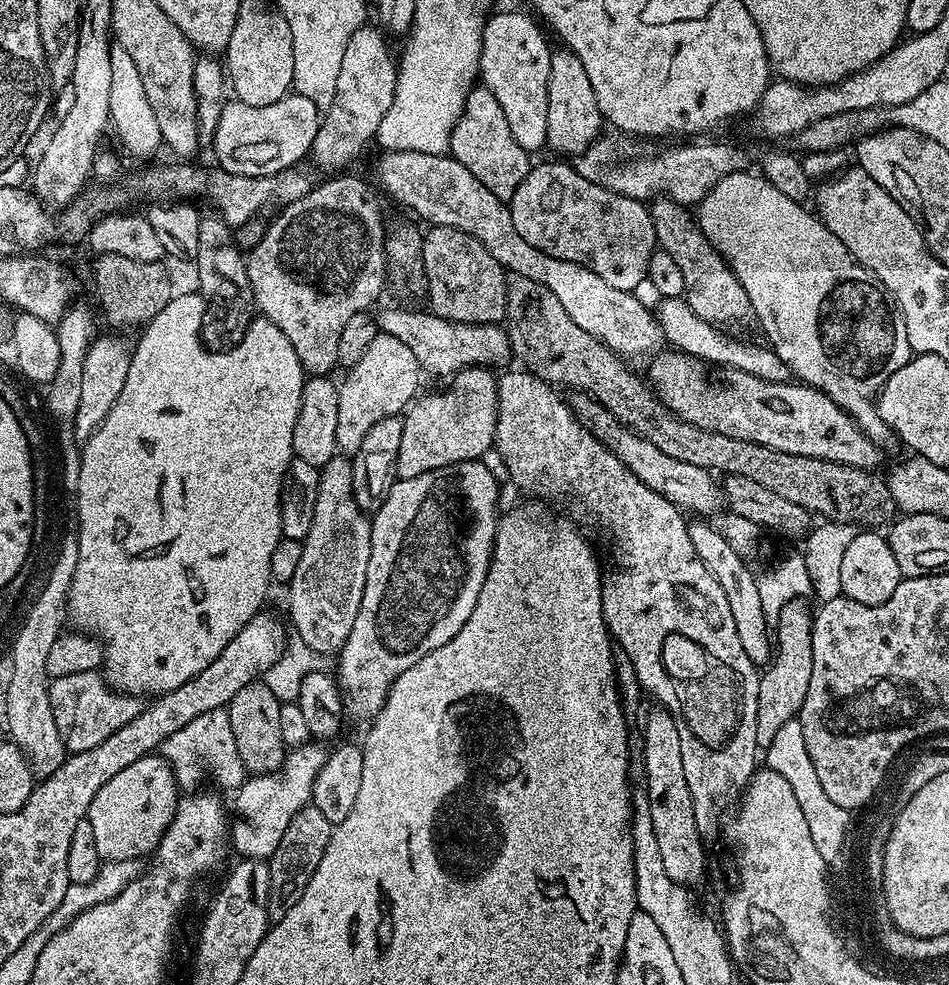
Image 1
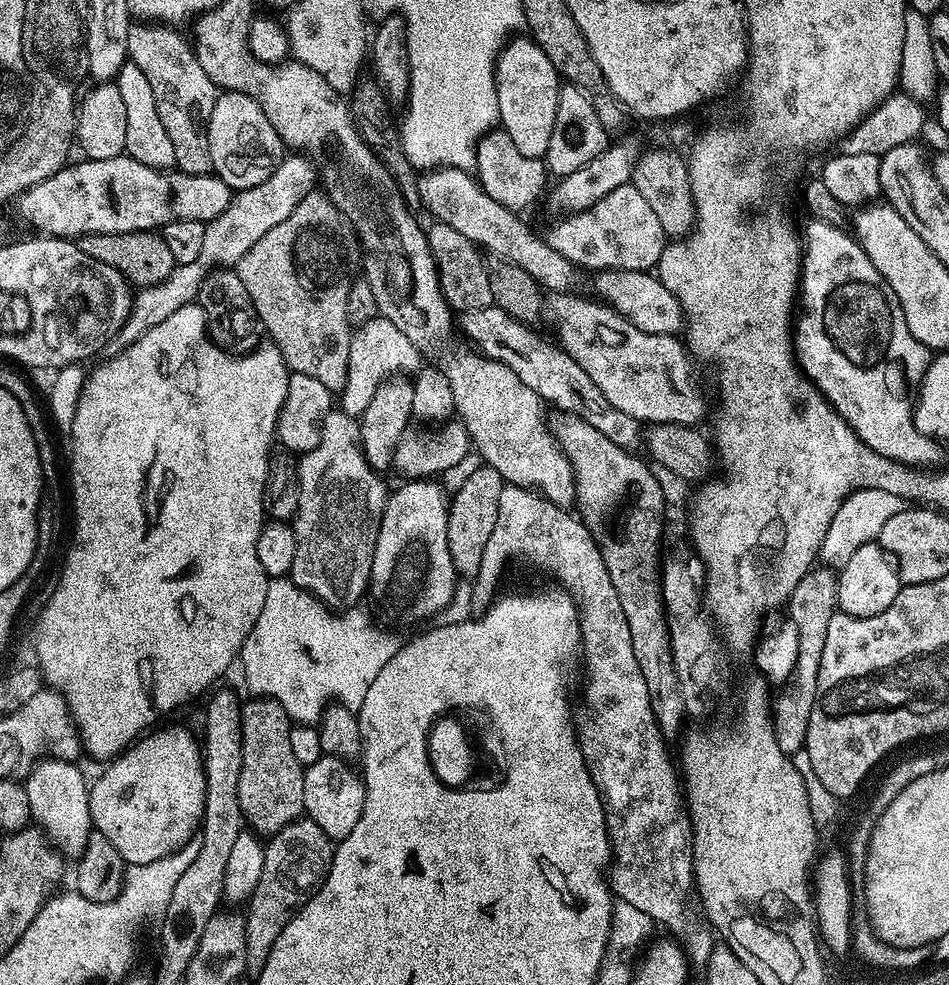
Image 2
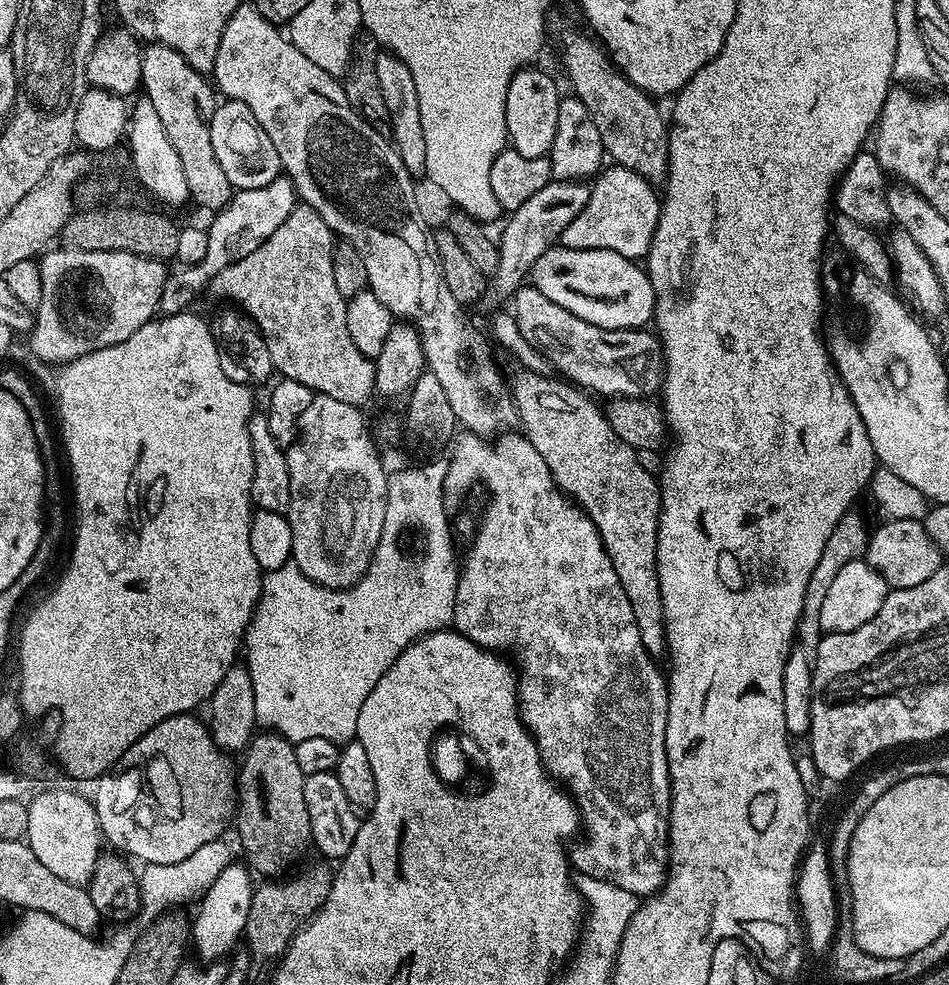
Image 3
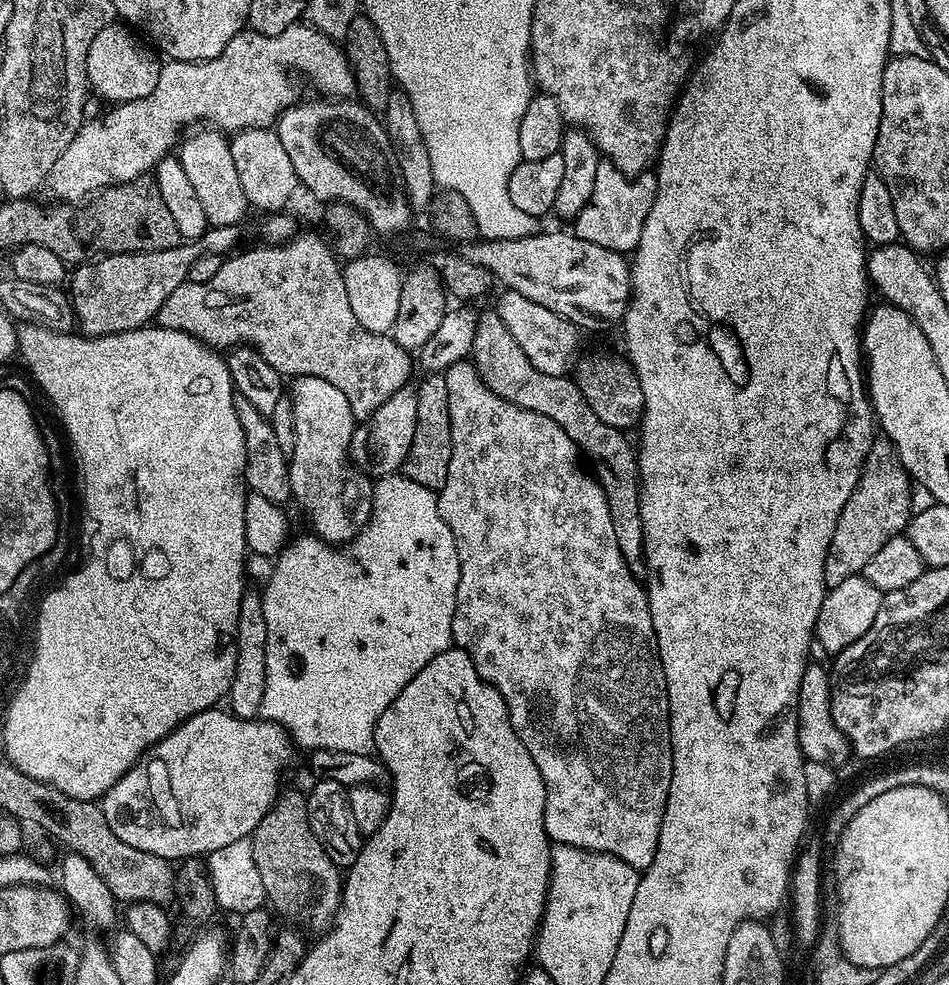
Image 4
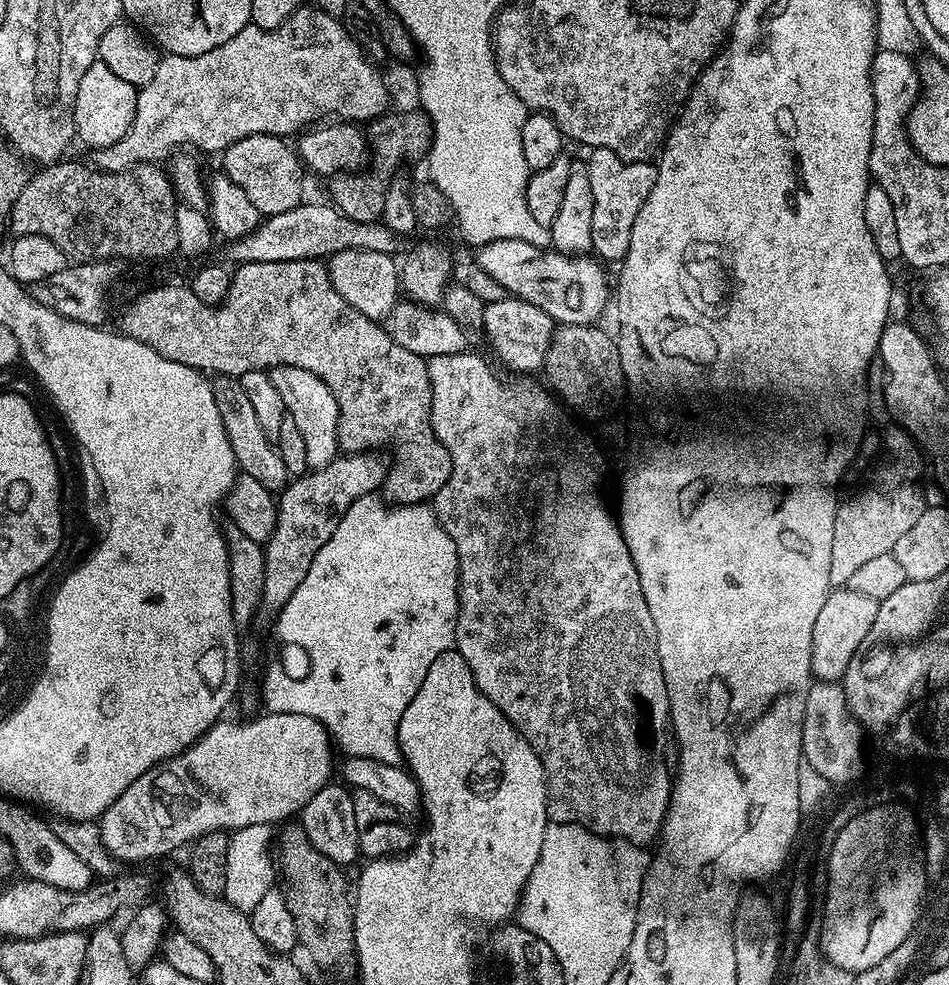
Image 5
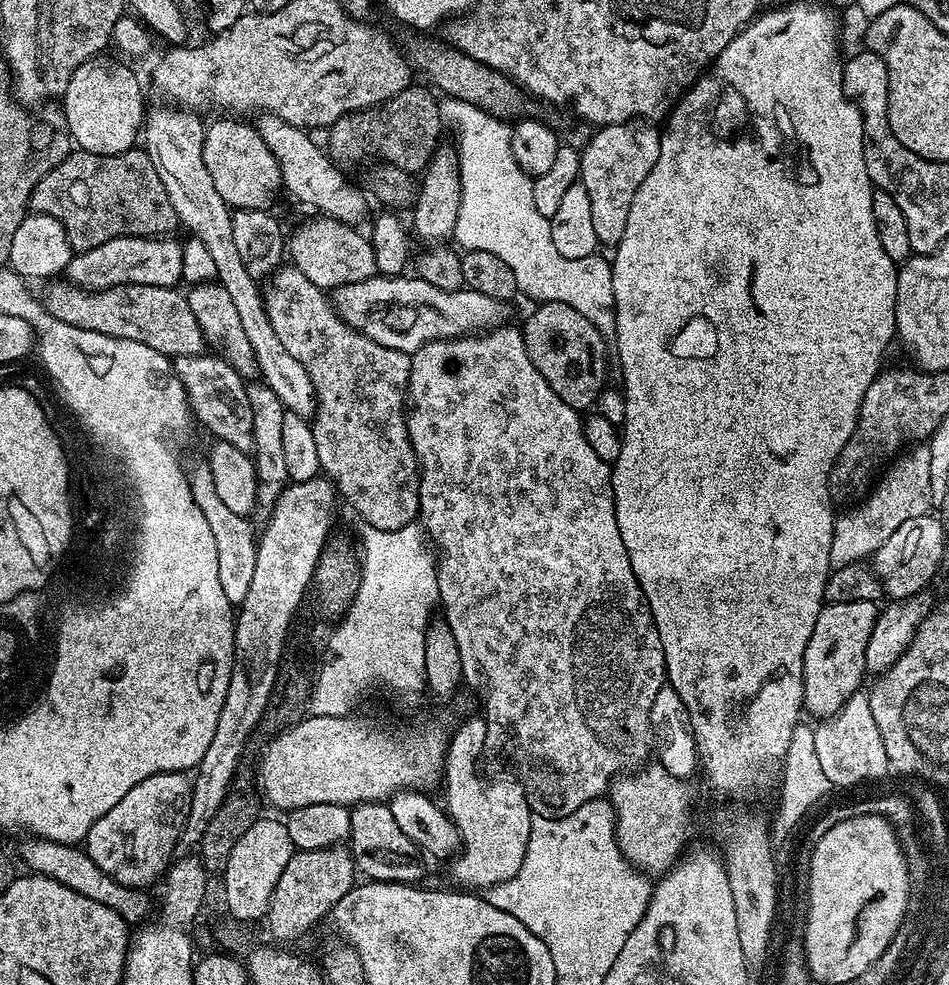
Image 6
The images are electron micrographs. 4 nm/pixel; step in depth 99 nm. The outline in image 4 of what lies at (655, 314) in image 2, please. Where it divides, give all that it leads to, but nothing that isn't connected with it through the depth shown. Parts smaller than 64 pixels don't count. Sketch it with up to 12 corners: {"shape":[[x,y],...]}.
{"shape":[[571,231],[465,243],[485,268],[581,330],[619,325],[621,253]]}

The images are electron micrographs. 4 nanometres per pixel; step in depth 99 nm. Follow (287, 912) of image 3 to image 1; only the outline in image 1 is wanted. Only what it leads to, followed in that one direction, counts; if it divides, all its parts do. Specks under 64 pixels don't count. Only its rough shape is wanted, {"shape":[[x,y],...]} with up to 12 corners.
{"shape":[[313,804],[267,859],[269,905],[295,904],[332,837]]}

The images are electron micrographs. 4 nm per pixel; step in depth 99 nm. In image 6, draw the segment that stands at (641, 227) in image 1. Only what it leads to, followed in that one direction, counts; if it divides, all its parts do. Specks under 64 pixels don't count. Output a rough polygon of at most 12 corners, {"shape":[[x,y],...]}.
{"shape":[[605,124],[583,145],[598,245],[615,246],[654,170],[659,127]]}

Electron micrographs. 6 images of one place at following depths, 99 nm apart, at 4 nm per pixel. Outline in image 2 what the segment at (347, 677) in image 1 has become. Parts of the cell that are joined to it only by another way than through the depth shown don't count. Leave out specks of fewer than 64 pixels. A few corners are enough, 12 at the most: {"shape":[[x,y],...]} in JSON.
{"shape":[[443,483],[389,495],[370,596],[412,624],[453,603]]}

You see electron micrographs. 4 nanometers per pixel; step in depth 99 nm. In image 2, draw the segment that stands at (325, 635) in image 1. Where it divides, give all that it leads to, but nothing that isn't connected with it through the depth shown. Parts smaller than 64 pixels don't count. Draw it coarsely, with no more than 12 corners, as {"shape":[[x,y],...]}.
{"shape":[[333,410],[298,460],[290,579],[357,607],[390,495]]}

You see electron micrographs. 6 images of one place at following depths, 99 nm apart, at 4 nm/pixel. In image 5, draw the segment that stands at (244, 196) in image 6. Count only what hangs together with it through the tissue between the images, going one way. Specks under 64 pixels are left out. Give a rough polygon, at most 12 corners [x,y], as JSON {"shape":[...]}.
{"shape":[[287,139],[225,148],[228,177],[261,217],[302,203],[306,169]]}

